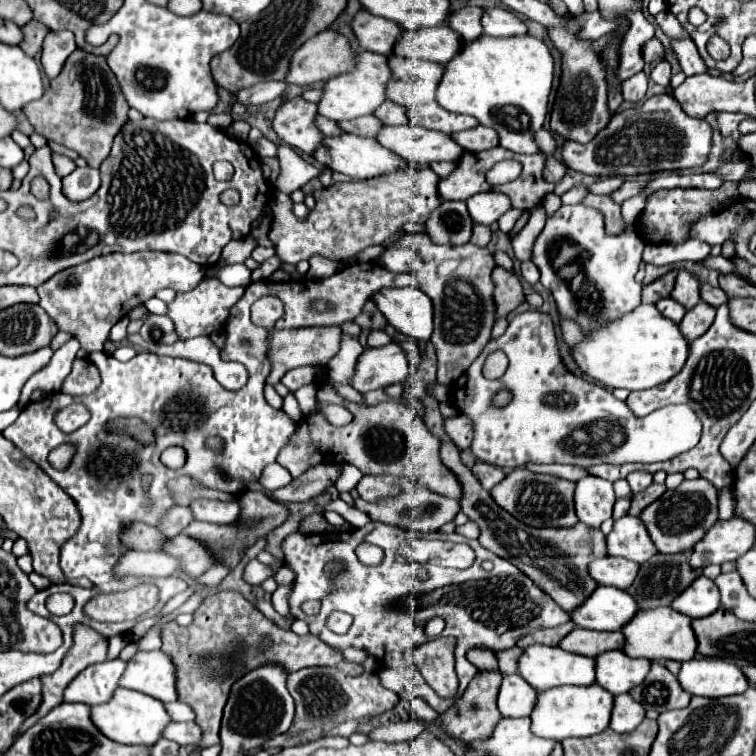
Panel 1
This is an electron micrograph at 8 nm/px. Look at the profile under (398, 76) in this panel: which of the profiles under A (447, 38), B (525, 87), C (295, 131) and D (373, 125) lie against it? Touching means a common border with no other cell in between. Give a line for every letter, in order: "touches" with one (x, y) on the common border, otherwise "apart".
A: touches (418, 59)
B: touches (437, 82)
C: apart
D: apart

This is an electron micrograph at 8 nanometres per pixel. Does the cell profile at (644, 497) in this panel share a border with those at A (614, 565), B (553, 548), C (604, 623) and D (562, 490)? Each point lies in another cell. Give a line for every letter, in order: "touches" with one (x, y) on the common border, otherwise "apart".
A: apart
B: apart
C: apart
D: apart

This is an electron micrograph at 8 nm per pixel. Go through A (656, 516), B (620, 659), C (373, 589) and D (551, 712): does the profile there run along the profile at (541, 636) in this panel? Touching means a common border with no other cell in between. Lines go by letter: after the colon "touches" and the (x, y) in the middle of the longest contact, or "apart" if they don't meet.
A: apart
B: apart
C: touches (541, 629)
D: apart

